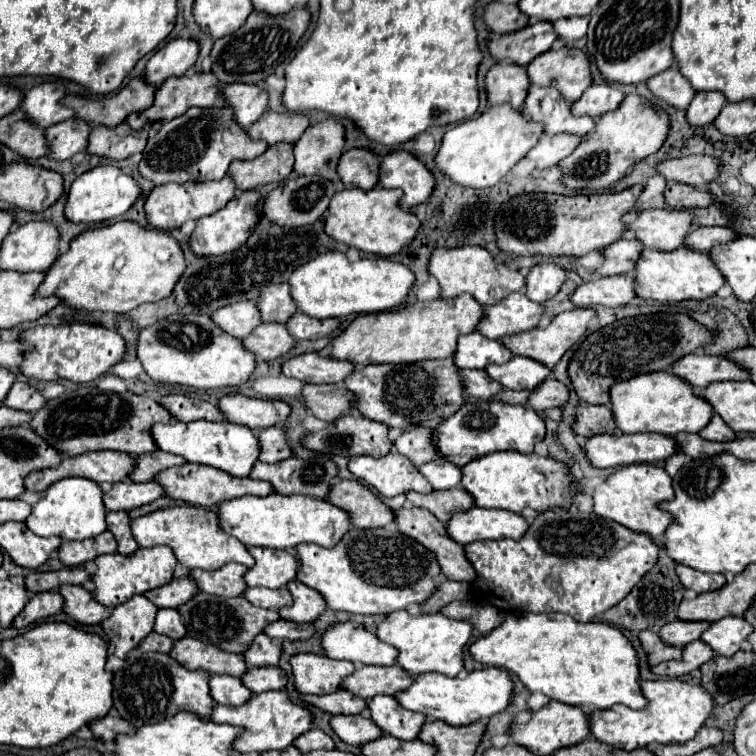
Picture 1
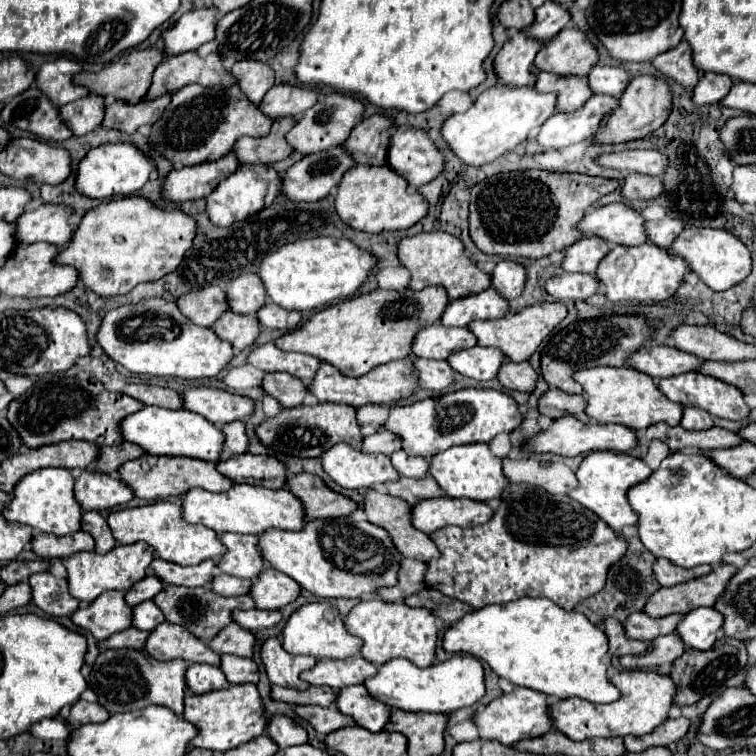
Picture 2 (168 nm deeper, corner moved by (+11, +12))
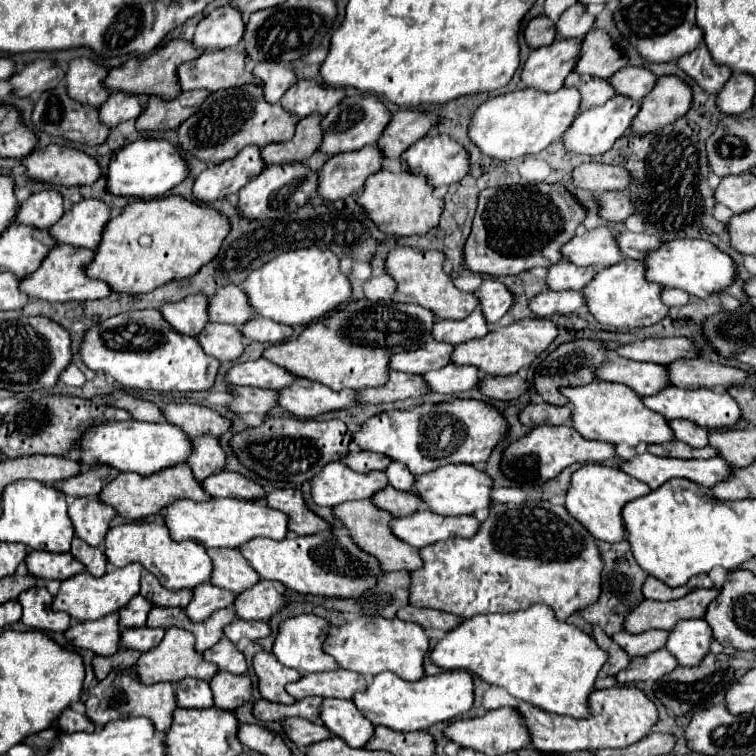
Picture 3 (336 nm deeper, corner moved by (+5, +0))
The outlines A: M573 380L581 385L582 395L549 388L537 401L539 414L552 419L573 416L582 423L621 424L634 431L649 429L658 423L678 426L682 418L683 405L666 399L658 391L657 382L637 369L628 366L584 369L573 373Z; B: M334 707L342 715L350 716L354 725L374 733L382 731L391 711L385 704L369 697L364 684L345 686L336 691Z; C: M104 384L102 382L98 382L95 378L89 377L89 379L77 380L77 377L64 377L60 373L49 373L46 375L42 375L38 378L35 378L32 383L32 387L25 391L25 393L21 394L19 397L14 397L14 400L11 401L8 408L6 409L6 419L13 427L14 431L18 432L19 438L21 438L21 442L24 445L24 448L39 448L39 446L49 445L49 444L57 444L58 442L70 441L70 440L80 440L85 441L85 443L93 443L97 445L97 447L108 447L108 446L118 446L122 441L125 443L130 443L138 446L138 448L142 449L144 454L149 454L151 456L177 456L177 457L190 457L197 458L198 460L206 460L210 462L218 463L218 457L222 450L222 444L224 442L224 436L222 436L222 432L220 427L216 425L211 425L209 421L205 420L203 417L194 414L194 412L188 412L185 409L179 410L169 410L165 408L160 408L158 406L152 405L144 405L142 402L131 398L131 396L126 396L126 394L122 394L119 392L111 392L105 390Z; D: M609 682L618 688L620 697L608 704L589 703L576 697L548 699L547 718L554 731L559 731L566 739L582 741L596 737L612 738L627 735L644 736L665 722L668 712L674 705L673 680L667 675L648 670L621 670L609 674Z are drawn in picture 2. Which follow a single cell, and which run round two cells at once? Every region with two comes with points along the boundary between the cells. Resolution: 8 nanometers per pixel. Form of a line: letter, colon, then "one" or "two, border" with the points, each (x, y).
A: two, border (582, 394), (585, 401), (583, 410), (594, 421)
B: one
C: two, border (144, 405), (141, 409), (126, 415), (118, 423), (118, 432), (122, 440)
D: one

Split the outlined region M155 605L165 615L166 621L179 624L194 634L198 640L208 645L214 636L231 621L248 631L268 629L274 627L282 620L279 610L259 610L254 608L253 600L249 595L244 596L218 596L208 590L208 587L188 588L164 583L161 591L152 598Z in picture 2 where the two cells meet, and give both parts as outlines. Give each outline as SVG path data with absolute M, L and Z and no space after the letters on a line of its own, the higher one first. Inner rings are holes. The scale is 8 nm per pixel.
M164 583L161 591L152 598L155 605L165 615L166 621L179 624L194 634L198 640L208 645L214 636L232 621L234 609L250 610L254 608L253 600L249 595L218 596L208 590L208 587L188 588Z
M251 608L250 610L234 609L232 611L232 621L239 624L239 627L248 631L268 629L274 627L282 620L282 614L279 610L259 610Z

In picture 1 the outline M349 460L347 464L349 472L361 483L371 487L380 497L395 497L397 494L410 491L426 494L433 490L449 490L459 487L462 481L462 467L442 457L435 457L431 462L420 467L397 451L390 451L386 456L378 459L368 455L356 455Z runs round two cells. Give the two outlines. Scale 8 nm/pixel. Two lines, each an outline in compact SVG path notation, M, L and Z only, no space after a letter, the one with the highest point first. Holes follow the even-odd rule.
M390 451L378 459L356 455L349 460L349 472L380 497L395 497L410 491L426 494L434 490L432 484L420 473L419 467L397 451Z
M435 457L431 462L422 464L419 469L434 490L449 490L461 485L462 467L442 457Z

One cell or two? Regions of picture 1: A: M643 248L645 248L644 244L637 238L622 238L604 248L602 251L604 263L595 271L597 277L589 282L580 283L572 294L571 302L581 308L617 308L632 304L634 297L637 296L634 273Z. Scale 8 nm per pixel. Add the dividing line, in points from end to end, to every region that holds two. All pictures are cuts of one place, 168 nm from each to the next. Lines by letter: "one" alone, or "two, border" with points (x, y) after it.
A: two, border (633, 274), (623, 273), (599, 275), (597, 277)

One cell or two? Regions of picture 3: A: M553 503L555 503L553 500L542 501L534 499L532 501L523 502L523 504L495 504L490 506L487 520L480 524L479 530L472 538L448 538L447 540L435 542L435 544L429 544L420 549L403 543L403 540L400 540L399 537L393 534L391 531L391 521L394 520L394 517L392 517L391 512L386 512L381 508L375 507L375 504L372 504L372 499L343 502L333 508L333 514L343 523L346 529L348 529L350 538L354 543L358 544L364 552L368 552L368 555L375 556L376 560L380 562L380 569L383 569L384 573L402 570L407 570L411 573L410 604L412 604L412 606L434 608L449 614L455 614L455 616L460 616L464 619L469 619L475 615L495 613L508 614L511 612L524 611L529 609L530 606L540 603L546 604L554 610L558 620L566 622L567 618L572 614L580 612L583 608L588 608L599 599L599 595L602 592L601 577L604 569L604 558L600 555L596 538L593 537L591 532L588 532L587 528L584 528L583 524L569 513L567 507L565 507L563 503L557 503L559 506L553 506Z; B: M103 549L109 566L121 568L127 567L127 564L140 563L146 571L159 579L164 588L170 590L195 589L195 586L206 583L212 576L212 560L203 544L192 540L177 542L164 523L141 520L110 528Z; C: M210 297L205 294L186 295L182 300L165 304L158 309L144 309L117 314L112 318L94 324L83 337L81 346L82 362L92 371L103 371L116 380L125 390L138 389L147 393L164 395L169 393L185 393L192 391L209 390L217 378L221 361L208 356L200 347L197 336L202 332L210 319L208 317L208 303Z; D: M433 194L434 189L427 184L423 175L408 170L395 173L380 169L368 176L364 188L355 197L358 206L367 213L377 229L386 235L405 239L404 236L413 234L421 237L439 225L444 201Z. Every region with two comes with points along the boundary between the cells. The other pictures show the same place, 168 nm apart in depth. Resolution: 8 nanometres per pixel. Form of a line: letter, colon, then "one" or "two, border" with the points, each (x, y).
A: two, border (419, 549), (422, 565), (409, 572)
B: one
C: two, border (158, 309), (162, 316), (177, 331), (196, 338)
D: one

